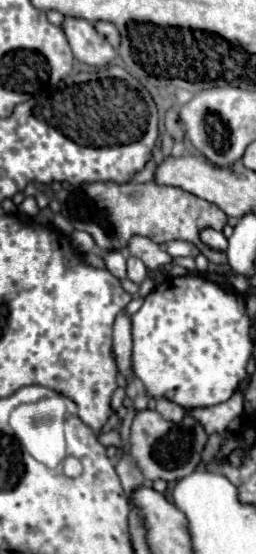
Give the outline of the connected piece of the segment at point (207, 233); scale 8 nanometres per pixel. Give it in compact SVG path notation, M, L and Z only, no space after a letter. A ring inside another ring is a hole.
M202 229L200 231L200 241L212 249L220 249L220 251L226 251L226 237L220 233L220 231L212 231L212 229Z

